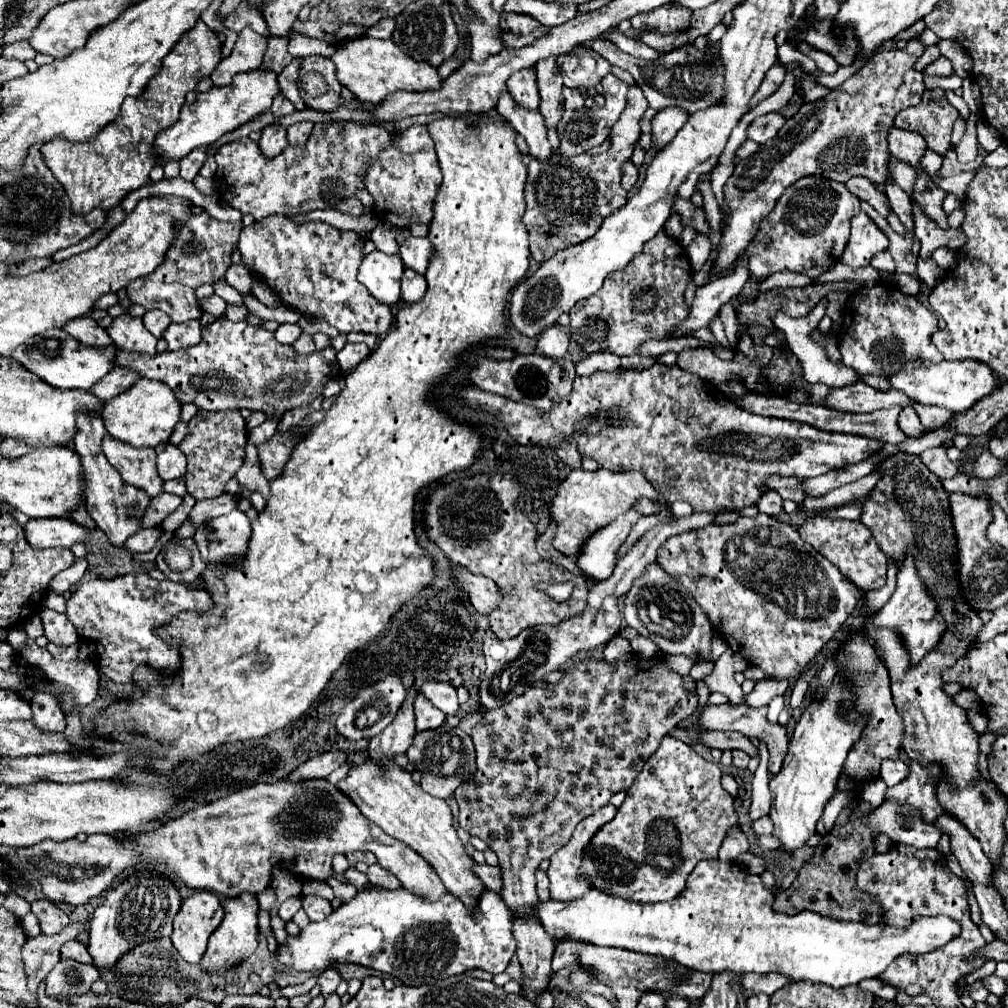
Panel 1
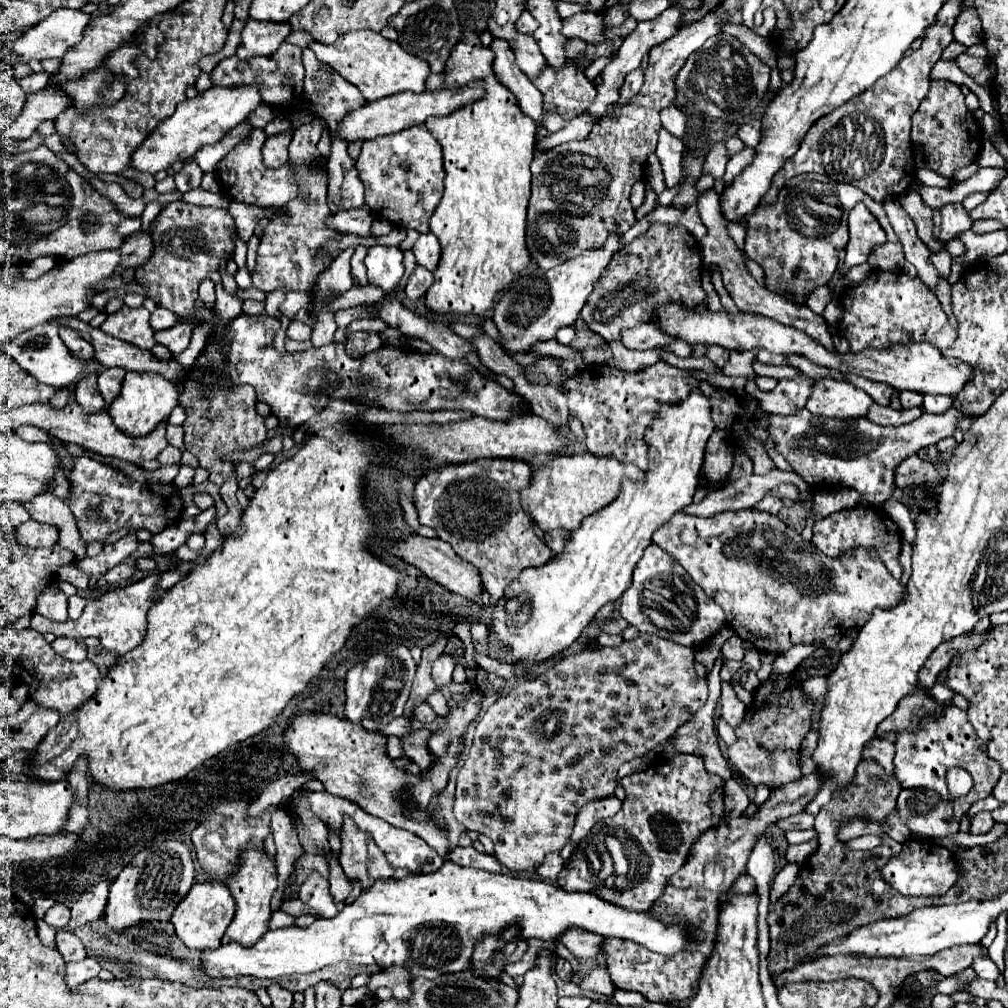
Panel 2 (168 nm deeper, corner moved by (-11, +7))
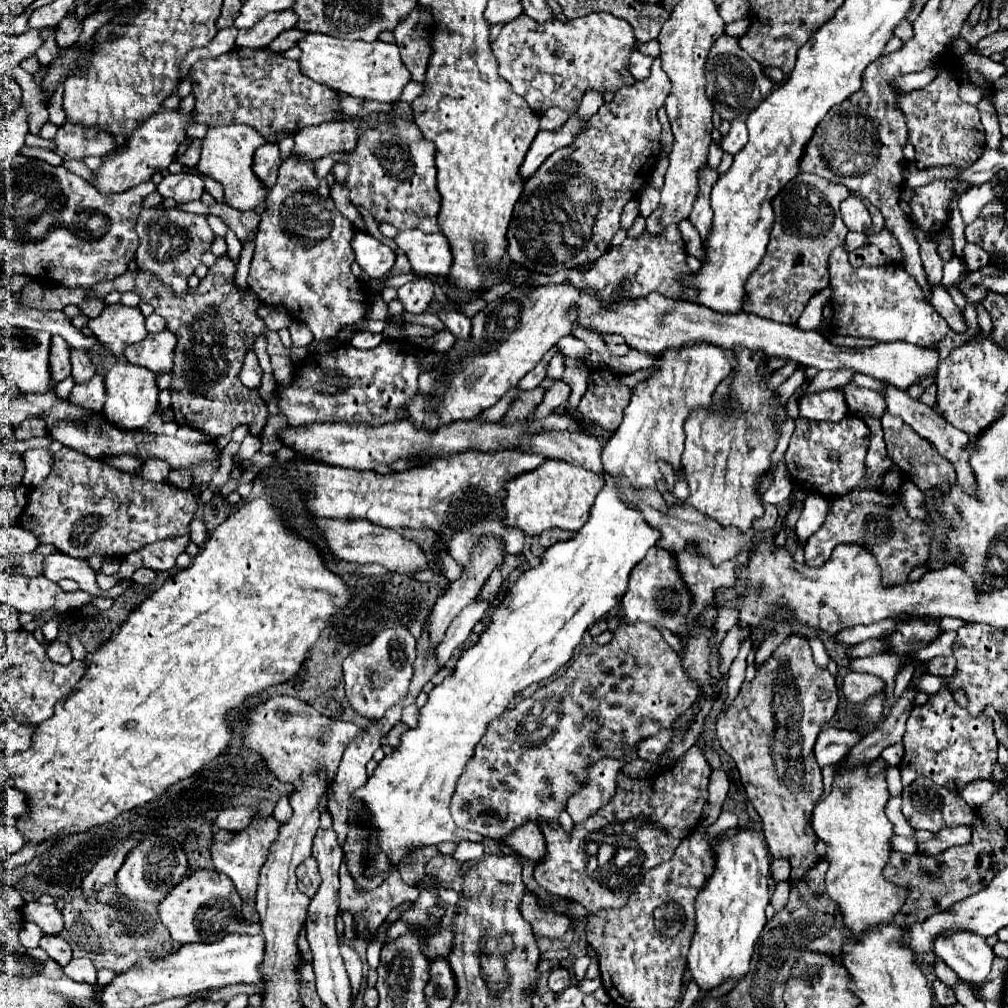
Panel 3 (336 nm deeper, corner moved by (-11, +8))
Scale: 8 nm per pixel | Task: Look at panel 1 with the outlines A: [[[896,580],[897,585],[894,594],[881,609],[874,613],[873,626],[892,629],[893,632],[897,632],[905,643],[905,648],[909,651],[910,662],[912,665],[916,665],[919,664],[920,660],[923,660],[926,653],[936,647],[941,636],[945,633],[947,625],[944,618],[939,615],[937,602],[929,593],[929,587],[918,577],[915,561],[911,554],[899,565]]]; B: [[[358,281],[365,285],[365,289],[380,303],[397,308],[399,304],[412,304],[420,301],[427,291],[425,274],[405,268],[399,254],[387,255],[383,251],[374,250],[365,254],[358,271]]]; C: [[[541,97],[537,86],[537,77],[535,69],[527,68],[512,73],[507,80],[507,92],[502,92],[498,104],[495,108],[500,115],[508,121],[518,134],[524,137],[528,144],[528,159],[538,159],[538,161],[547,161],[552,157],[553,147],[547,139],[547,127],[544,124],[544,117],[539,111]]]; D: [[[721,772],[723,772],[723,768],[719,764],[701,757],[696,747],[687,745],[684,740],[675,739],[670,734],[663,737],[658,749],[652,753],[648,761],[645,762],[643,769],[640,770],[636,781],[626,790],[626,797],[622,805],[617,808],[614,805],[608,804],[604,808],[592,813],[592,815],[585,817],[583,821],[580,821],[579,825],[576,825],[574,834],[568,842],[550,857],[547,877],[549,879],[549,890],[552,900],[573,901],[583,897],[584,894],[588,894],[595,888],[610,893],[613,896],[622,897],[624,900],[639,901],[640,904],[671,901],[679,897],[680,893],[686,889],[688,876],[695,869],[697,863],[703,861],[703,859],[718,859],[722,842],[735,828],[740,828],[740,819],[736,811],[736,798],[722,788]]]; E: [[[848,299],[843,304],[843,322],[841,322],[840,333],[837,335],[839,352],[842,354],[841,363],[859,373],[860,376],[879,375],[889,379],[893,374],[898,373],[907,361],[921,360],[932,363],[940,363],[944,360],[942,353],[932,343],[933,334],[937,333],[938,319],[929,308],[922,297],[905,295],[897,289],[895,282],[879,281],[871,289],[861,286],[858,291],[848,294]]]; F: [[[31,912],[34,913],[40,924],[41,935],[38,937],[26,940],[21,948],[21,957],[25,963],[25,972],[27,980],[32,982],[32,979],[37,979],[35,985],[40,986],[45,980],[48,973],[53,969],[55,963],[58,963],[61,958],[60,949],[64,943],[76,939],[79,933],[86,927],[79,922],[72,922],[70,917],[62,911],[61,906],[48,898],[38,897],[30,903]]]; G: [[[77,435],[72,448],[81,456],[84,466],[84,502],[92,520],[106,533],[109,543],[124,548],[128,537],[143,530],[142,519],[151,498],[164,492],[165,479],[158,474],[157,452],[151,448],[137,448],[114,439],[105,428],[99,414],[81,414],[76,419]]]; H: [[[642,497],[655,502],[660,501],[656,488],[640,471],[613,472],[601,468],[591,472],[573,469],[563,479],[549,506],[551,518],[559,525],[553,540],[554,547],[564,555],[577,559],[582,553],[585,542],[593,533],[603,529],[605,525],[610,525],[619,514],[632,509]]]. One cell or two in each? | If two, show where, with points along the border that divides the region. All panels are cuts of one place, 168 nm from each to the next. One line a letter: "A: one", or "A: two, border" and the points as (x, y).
A: one
B: two, border (405, 268), (400, 278), (400, 300), (402, 302)
C: two, border (507, 91), (511, 98), (521, 107), (528, 109), (538, 108)
D: two, border (617, 808), (614, 816), (591, 838), (584, 849), (579, 869), (588, 876), (595, 887)
E: one
F: two, border (71, 922), (55, 934), (42, 934)
G: two, border (107, 433), (101, 443), (101, 451), (105, 458), (128, 484), (141, 488), (151, 497)
H: one

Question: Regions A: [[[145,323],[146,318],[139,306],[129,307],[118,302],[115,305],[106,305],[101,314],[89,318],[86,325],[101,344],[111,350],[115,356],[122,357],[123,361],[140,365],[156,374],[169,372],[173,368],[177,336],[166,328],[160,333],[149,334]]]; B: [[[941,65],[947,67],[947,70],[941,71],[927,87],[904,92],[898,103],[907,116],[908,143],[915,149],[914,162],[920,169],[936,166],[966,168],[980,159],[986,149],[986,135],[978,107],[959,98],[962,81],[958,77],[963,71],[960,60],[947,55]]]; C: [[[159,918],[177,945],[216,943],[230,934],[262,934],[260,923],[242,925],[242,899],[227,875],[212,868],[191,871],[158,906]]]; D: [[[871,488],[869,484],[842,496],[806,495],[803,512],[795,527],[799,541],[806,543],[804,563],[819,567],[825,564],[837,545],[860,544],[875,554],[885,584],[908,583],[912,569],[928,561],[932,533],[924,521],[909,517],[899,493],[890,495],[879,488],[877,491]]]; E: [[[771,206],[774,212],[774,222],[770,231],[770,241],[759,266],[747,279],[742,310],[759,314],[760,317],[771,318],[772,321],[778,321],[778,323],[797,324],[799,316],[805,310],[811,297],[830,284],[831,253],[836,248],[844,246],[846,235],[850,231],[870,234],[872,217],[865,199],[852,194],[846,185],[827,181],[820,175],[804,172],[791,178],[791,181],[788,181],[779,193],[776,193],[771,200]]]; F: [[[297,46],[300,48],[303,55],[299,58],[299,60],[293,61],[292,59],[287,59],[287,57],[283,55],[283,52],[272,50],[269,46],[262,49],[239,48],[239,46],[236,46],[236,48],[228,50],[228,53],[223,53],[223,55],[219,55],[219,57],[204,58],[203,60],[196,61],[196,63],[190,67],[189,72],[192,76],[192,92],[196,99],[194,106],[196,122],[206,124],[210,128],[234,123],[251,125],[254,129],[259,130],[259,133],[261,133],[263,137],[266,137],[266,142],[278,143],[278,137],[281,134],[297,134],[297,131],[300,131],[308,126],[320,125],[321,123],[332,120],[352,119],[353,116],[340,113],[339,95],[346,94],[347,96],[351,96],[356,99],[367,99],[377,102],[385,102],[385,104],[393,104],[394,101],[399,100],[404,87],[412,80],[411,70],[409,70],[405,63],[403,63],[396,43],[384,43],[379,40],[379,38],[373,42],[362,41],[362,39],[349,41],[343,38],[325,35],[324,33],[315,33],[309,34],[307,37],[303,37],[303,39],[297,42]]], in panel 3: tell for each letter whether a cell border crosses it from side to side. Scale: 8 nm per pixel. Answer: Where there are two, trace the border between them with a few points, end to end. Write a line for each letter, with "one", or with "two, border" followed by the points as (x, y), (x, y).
A: two, border (150, 334), (131, 344), (121, 354), (122, 356)
B: one
C: one
D: two, border (830, 496), (828, 513), (824, 521), (806, 542)
E: two, border (852, 195), (848, 196), (839, 205), (841, 218), (849, 231)
F: two, border (299, 60), (300, 70), (305, 75), (321, 84), (326, 84), (339, 94)

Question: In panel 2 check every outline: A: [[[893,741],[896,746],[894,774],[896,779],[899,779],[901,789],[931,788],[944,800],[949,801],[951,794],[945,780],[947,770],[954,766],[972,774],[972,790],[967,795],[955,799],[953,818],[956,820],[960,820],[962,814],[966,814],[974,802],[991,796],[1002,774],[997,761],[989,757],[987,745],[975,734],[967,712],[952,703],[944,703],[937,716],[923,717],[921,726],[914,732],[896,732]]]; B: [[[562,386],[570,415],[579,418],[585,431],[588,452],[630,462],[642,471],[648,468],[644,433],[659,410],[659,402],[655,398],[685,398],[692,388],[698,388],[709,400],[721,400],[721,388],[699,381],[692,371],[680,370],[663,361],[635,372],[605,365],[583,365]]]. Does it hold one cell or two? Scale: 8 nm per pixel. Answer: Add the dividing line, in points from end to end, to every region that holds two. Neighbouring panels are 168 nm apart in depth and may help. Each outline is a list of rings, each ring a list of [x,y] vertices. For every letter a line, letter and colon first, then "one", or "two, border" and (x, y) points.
A: one
B: one

